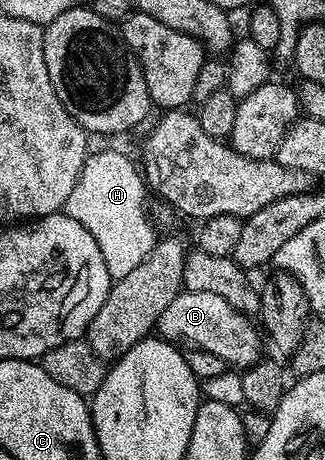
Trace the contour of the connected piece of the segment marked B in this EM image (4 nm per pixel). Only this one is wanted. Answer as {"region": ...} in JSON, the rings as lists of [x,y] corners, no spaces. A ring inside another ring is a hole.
{"region":[[[183,290],[158,318],[156,331],[166,341],[187,342],[186,345],[220,356],[230,367],[244,370],[262,357],[263,338],[260,329],[254,325],[256,323],[248,315],[235,310],[217,294]]]}

